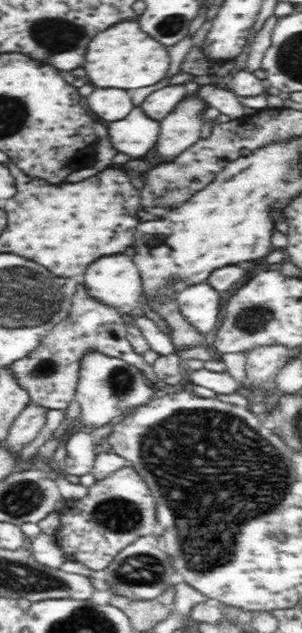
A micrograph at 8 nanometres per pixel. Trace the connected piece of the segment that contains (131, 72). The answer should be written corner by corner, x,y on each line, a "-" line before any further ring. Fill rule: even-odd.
140,16
121,20
100,32
86,47
86,70
88,78
100,88
120,88
128,91
152,86
166,78
170,68
170,50
164,43
145,33

